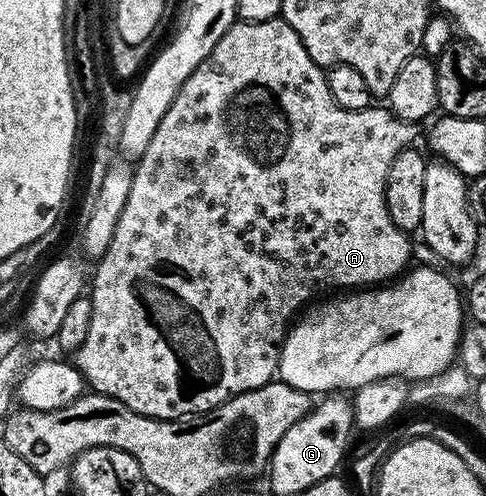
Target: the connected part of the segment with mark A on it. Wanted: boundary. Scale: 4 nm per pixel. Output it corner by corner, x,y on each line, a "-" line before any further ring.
278,17
267,21
259,21
258,23
244,21
233,23
231,29
227,29
227,33
223,33
223,37
219,37
215,49
211,49
211,53
207,53
207,57
195,69
195,73
191,73
191,77
187,77
187,81
183,81
175,101
171,101
171,109
167,109
167,113
163,113
163,121
159,121
159,129
155,129
155,137
151,137
151,145
147,145
147,149
141,154
141,158
136,160
131,193
123,205
119,225
115,225
115,233
111,237
109,248
107,248
104,255
100,256
98,263
101,264
98,265
93,279
91,275
91,298
93,301
91,329
87,329
87,337
83,337
83,345
79,345
79,349
75,353
75,366
80,371
81,376
85,378
86,384
96,394
115,397
115,401
123,401
123,405
127,405
127,409
135,409
135,413
143,413
149,419
184,419
191,415
201,415
205,411
210,411
212,407
227,402
239,393
247,393
251,389
259,389
263,385
274,382
277,375
277,362
281,356
282,341
289,334
289,328
298,312
306,305
312,304
318,298
316,295
320,291
333,291
336,287
345,287
341,289
365,289
370,285
385,285
396,280
410,266
410,236
398,229
391,221
391,217
387,213
385,186
387,185
387,169
391,169
391,161
395,161
395,157
399,157
399,153
414,142
413,138
416,137
417,130
418,128
414,124
408,123
405,119
400,119
385,105
381,105
381,107
370,105
361,111
342,109
333,99
326,72
318,63
311,61
311,53
307,53
299,33
295,33
295,29
291,29
291,25
287,25
284,19

